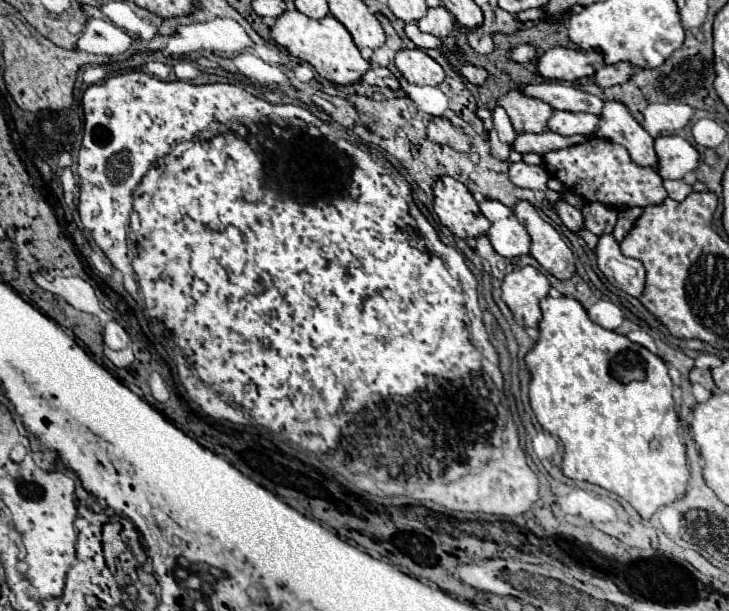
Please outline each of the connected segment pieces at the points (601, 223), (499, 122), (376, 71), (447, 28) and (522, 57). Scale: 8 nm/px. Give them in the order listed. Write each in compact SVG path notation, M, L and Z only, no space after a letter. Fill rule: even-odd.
M586 203L582 207L582 215L586 229L596 235L612 233L618 219L618 211L612 211L612 207L600 207L598 203Z
M498 105L498 107L494 107L492 121L494 121L494 129L498 131L500 139L502 139L504 143L512 145L512 141L516 139L516 131L514 131L514 127L512 127L512 123L510 123L510 119L508 119L506 111L504 111L500 105Z
M372 65L372 69L364 75L364 81L368 85L376 85L380 89L392 89L392 91L402 91L402 85L400 81L394 77L392 71L384 69L384 67L378 67L378 65Z
M444 7L428 9L426 17L422 17L418 21L418 29L424 33L430 33L430 35L436 35L438 39L446 39L454 29L452 15Z
M520 45L520 47L512 49L510 57L512 57L514 61L518 61L518 63L524 63L524 61L530 61L530 59L534 57L534 53L536 53L536 49L534 49L532 45Z

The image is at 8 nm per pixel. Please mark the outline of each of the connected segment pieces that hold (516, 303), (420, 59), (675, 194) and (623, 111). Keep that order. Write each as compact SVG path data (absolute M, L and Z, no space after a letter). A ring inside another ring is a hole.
M520 267L502 279L502 301L522 327L538 327L542 317L538 301L550 291L550 281L536 267Z
M402 49L396 53L396 67L414 85L440 85L444 81L442 67L422 49Z
M666 179L664 181L664 187L668 191L668 197L674 199L674 201L678 201L678 203L684 201L688 197L688 193L692 191L692 187L686 185L684 181L670 181L670 179Z
M604 103L600 117L598 135L624 145L630 151L630 157L640 167L650 167L654 171L658 165L658 155L654 151L654 139L638 125L630 111L622 103Z

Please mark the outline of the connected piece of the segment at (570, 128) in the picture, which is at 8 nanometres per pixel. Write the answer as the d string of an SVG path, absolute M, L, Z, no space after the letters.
M554 111L548 121L548 129L560 135L590 135L598 127L598 117L590 113Z

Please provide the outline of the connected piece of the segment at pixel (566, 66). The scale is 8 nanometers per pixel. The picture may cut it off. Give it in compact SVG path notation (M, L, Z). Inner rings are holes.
M554 47L538 59L536 71L548 81L576 81L582 77L592 77L602 65L600 53Z

